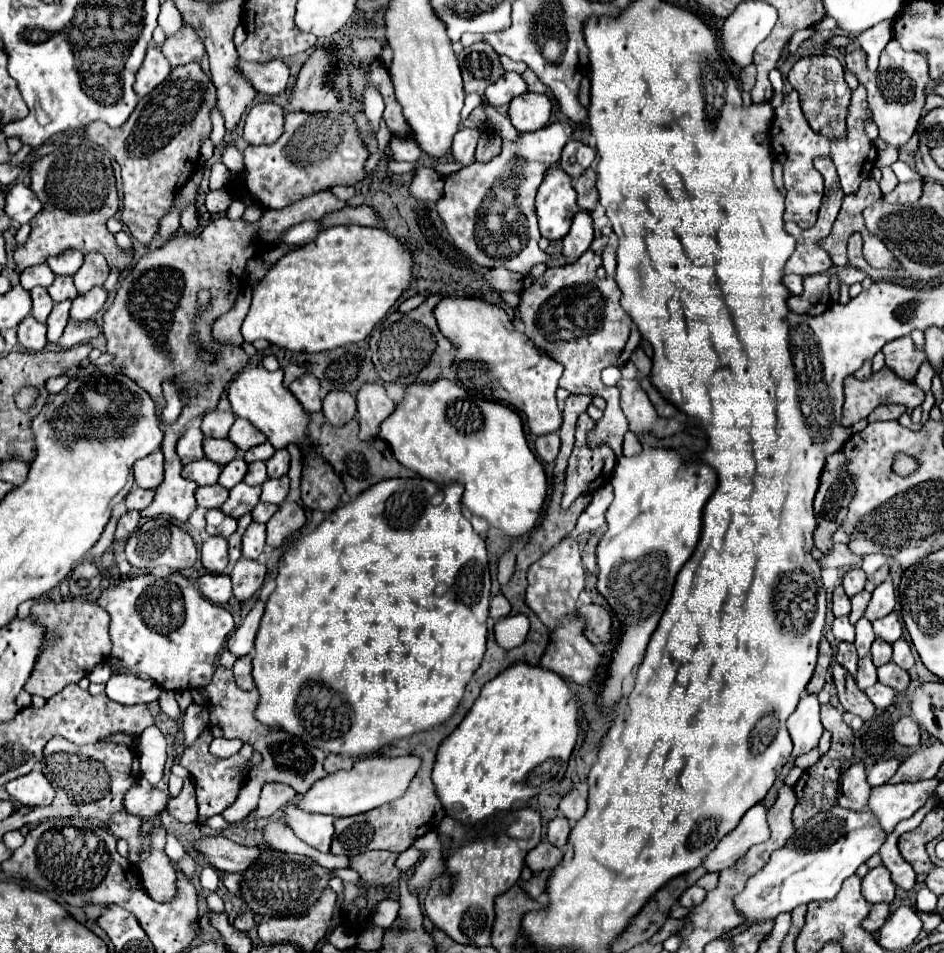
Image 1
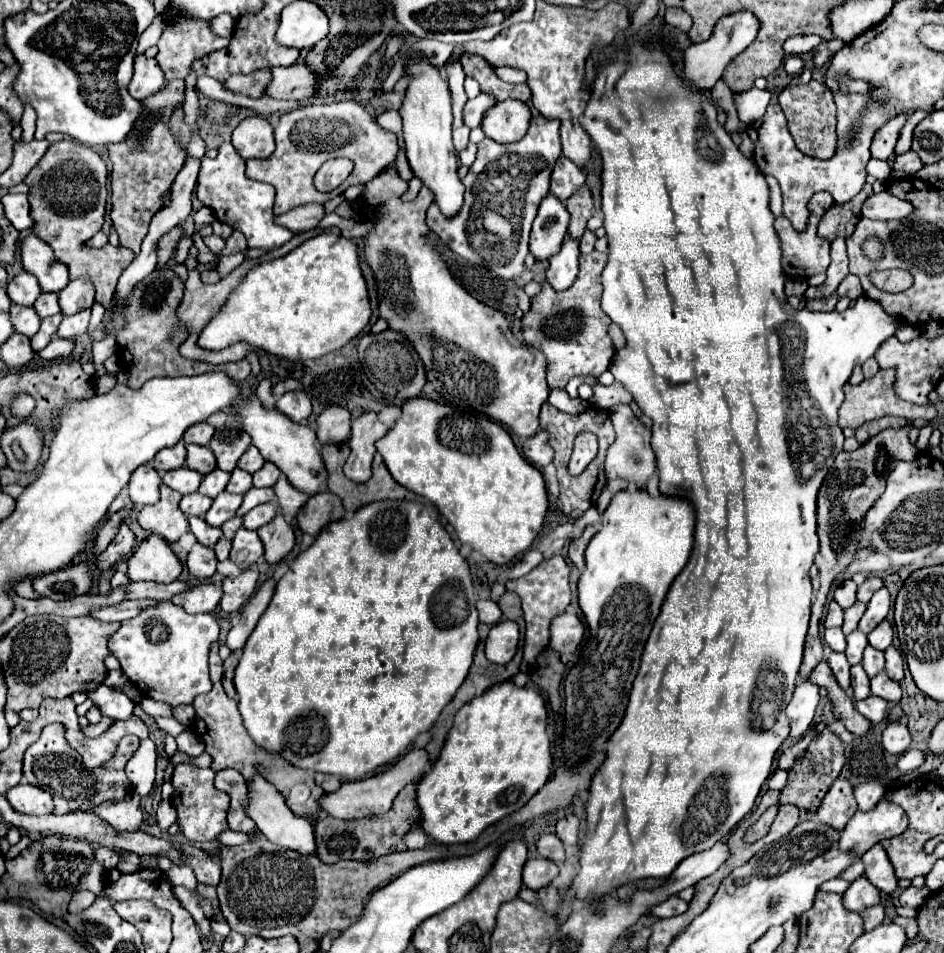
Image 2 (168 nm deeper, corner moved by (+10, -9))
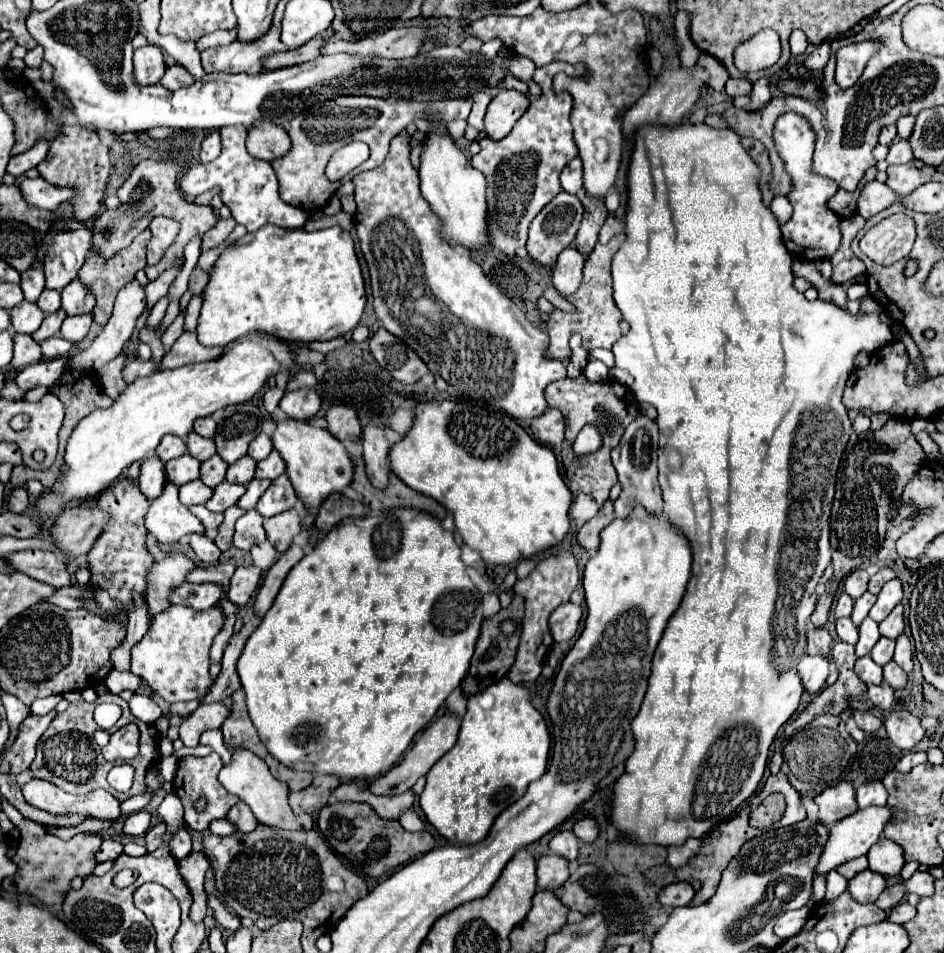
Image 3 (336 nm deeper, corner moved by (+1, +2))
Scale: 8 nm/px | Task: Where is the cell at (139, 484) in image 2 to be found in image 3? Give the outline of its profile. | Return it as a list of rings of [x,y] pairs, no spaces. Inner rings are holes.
[[[159,457],[145,459],[141,463],[141,475],[137,479],[137,485],[141,493],[151,501],[163,493],[167,479],[165,479],[165,463]]]

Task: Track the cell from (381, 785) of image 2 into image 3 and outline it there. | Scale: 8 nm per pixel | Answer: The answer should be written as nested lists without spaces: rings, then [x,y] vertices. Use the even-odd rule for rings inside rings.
[[[443,715],[443,717],[439,717],[435,723],[431,723],[431,725],[419,735],[419,739],[417,739],[417,741],[413,743],[413,747],[405,753],[405,757],[403,757],[401,763],[397,763],[397,765],[395,765],[393,769],[389,769],[385,775],[381,775],[381,777],[377,777],[377,779],[373,779],[373,781],[369,783],[369,791],[371,791],[373,795],[383,795],[383,797],[391,797],[391,795],[405,793],[407,789],[413,787],[413,783],[415,783],[419,777],[427,775],[427,771],[455,745],[457,733],[459,733],[459,721],[457,721],[453,715]]]

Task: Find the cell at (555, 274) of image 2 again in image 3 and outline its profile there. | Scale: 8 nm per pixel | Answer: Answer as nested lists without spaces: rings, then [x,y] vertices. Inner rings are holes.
[[[569,247],[561,253],[557,263],[553,265],[553,285],[561,295],[569,295],[579,287],[583,263],[585,257],[575,247]]]

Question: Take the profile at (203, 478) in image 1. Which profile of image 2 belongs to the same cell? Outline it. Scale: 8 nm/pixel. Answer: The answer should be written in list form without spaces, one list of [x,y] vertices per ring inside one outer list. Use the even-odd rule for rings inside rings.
[[[182,466],[178,470],[170,470],[162,476],[162,484],[166,484],[168,488],[180,492],[180,494],[192,494],[198,490],[200,486],[200,480],[202,480],[202,474],[198,472],[192,472],[190,468]]]

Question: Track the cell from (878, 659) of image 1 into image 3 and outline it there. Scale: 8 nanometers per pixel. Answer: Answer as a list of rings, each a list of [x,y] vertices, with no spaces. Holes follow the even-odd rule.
[[[881,637],[881,639],[875,643],[873,651],[871,651],[871,659],[873,659],[877,665],[885,665],[885,663],[891,661],[893,649],[895,649],[895,641],[891,641],[891,639],[887,639],[887,637]]]

